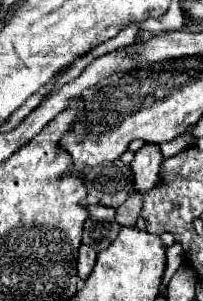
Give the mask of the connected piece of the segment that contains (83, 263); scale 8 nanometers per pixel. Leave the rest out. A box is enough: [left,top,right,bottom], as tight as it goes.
[78,244,96,280]

